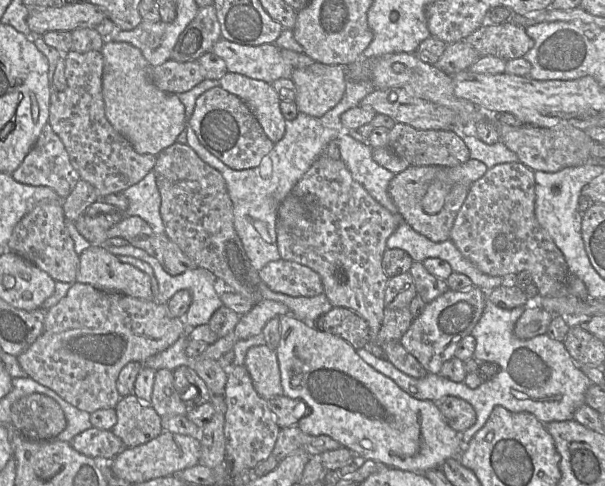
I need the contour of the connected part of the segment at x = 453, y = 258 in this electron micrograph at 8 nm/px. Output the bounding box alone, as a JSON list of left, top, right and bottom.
[386,222,504,292]

